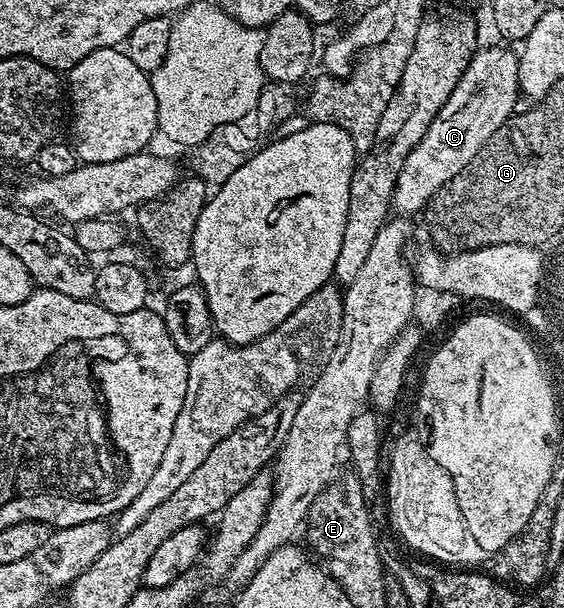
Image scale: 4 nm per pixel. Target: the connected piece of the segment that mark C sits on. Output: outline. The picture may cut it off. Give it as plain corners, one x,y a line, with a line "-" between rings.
462,96
462,104
460,112
452,116
452,109
446,105
442,107
436,114
436,118
428,125
426,136
422,136
422,140
410,152
410,156
406,156
406,164
402,168
402,172
396,181
396,190
392,194
392,206
395,213
400,216
408,216
404,214
419,215
421,211
428,205
428,201
434,196
434,192
438,192
438,188
442,188
442,184
446,184
446,180
450,180
458,174
470,162
480,149
486,144
486,140
490,140
490,136
494,136
494,132
498,132
498,128
502,128
502,124
508,117
506,112
514,112
510,109
510,96
484,96
486,100
480,102
480,108
468,108
470,99

